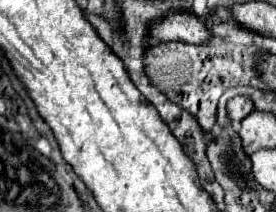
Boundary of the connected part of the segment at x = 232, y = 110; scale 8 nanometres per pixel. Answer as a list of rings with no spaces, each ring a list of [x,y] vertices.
[[[233,98],[227,104],[227,118],[231,122],[239,122],[247,114],[251,114],[251,110],[253,110],[253,104],[249,98]]]

